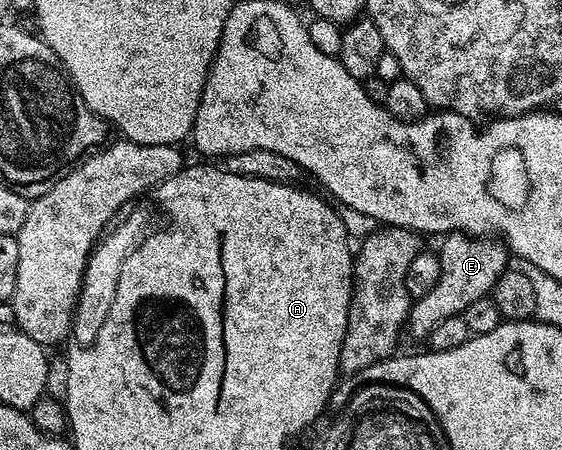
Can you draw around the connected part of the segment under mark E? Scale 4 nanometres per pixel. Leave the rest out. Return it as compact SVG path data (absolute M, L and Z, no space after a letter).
M447 233L441 238L442 249L437 250L440 258L440 279L428 295L417 298L410 306L408 333L414 337L429 338L436 323L443 319L461 317L462 312L476 299L489 297L494 292L494 285L503 272L508 269L505 245L494 239L471 239L465 233Z

